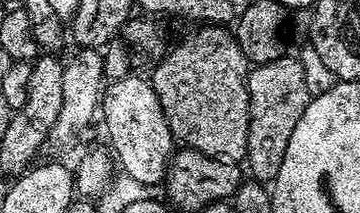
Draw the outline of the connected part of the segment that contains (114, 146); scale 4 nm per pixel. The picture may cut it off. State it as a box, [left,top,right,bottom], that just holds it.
[100,75,176,187]

